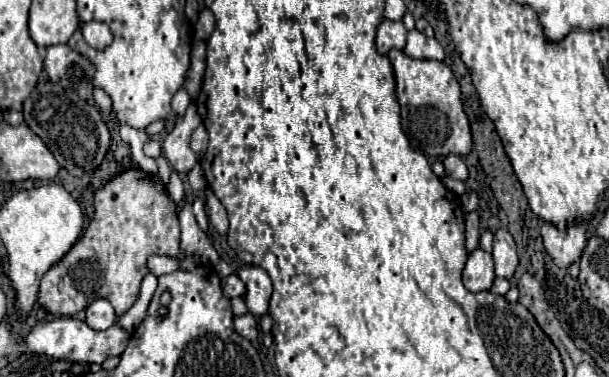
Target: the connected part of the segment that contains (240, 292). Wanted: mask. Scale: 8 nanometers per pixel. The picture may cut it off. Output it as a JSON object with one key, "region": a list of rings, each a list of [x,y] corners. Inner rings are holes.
{"region":[[[232,274],[232,276],[222,280],[222,290],[224,290],[226,298],[236,298],[236,296],[244,298],[246,296],[246,286],[244,286],[244,282],[236,274]]]}

